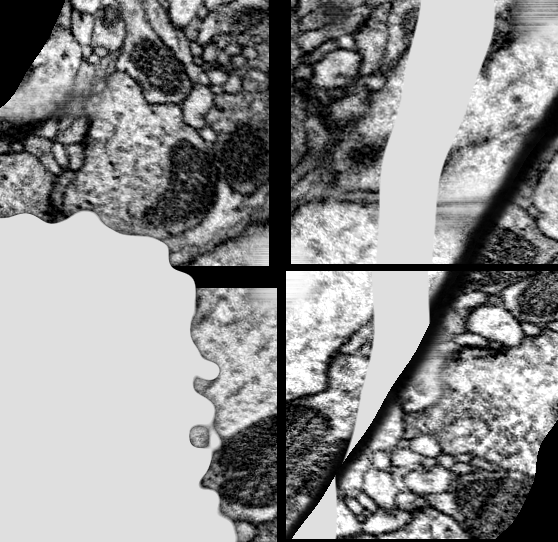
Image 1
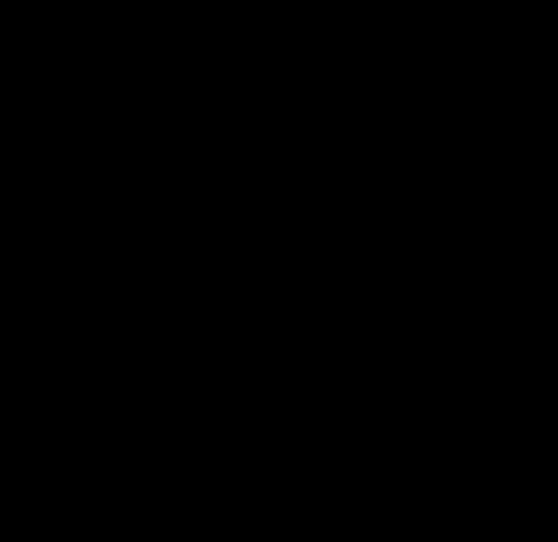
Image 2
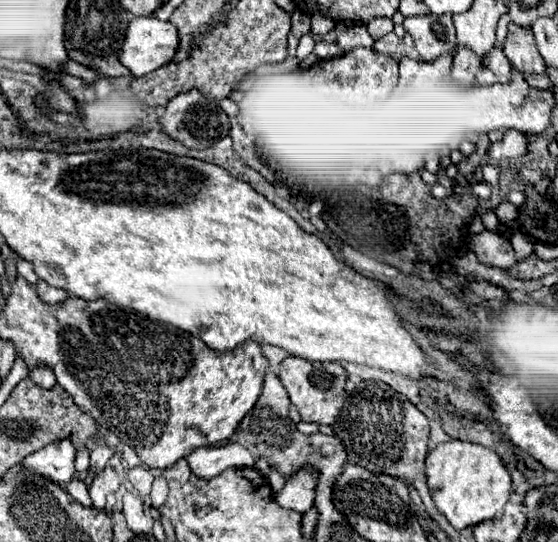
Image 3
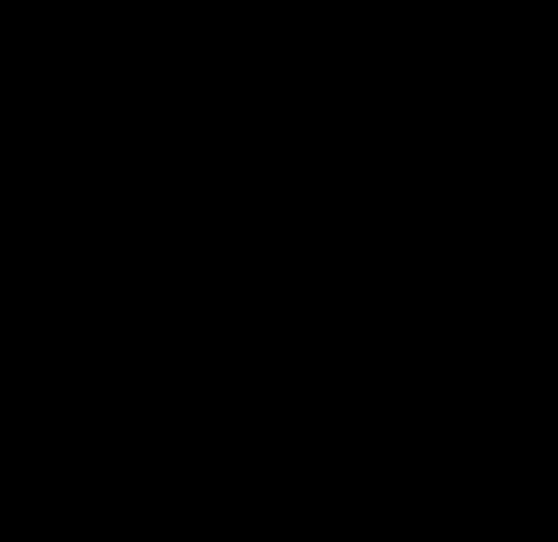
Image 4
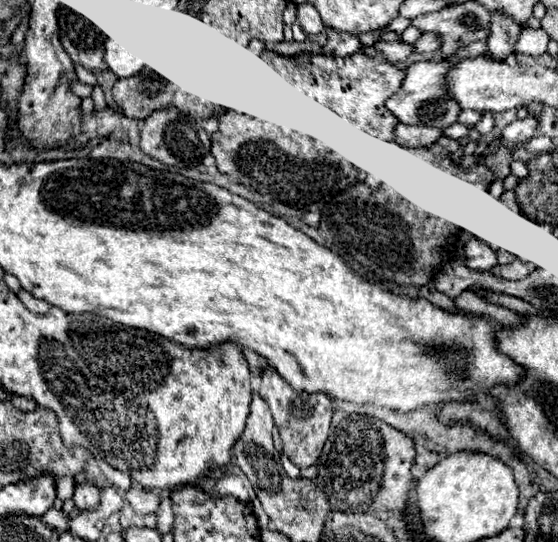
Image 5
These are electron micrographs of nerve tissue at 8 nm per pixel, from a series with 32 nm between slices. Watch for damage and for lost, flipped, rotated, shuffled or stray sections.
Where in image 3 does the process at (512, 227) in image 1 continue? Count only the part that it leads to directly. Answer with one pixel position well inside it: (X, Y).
(385, 432)

